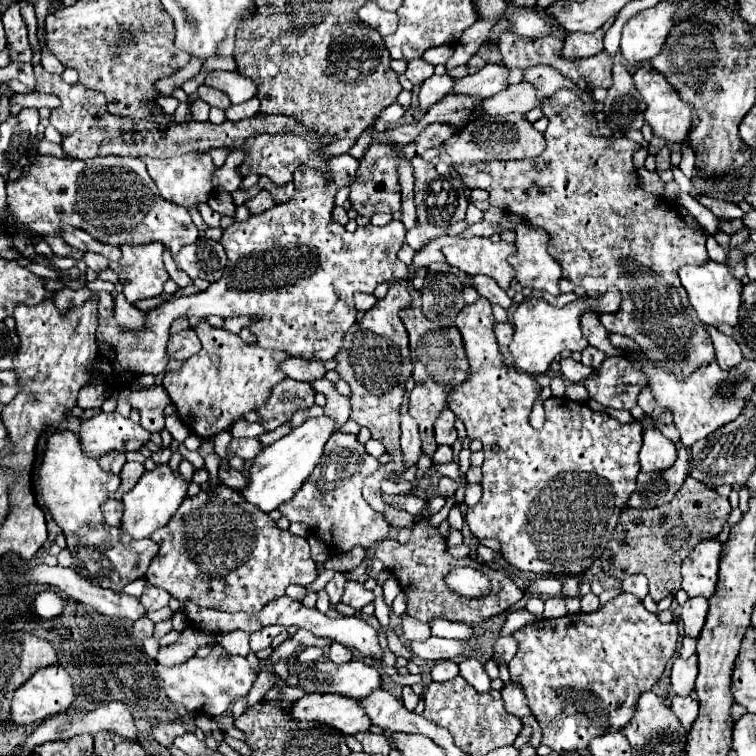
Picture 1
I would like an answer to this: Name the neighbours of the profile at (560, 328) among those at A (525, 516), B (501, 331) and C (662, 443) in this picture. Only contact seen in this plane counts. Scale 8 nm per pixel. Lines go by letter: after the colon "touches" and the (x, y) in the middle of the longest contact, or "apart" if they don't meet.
A: touches (523, 372)
B: touches (512, 334)
C: apart

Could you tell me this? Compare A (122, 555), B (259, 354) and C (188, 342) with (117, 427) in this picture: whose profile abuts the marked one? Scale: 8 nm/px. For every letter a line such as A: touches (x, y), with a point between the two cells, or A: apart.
A: touches (85, 451)
B: apart
C: apart

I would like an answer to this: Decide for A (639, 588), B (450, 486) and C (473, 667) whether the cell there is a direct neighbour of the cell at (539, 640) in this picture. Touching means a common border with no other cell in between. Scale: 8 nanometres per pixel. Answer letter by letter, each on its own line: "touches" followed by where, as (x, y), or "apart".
A: touches (633, 595)
B: apart
C: apart

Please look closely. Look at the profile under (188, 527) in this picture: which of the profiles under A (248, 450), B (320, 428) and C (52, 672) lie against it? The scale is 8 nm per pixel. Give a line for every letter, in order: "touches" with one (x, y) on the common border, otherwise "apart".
A: apart
B: touches (253, 504)
C: apart

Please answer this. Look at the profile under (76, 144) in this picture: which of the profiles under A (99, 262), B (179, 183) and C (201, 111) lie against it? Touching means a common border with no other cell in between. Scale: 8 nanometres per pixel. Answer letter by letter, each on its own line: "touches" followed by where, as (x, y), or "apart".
A: apart
B: touches (175, 155)
C: touches (199, 119)

